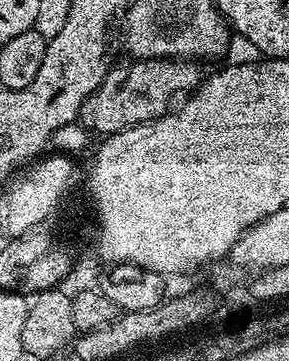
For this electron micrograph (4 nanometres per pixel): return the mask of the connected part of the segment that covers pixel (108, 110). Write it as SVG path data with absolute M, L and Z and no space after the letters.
M134 59L126 62L130 63L124 64L123 67L111 66L106 72L104 81L87 97L82 106L81 122L91 132L99 131L99 136L115 135L124 129L135 127L137 123L149 123L159 119L161 115L167 114L171 110L170 102L177 95L189 96L204 79L204 72L202 73L198 68L201 66L189 59Z

